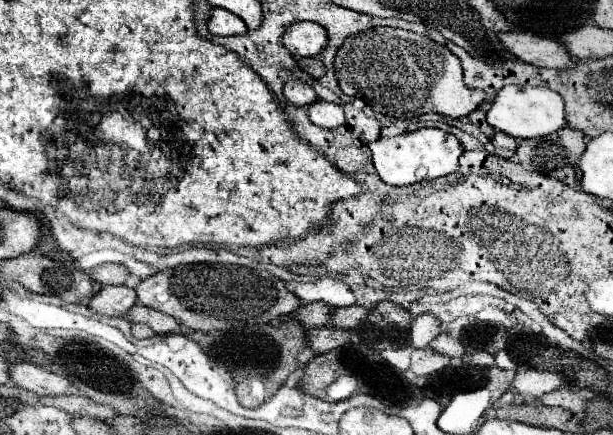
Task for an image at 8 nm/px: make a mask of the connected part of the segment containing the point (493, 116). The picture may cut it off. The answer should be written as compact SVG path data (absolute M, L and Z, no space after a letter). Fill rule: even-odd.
M507 85L503 87L487 111L487 123L503 131L515 139L533 139L533 137L545 137L549 133L555 133L565 125L565 111L563 111L563 99L551 91L551 89L539 89L539 87L517 87Z

